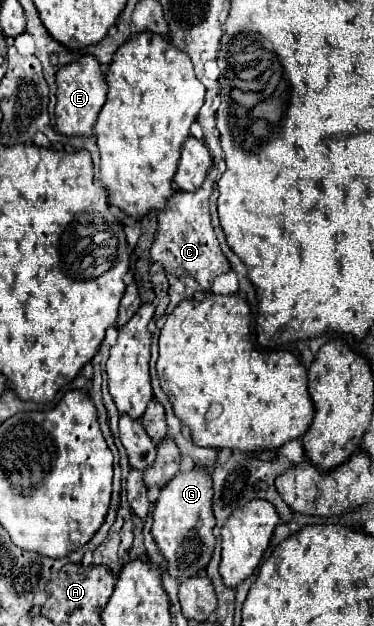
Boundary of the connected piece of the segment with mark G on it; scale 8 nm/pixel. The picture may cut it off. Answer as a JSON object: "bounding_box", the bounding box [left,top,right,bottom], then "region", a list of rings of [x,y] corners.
{"bounding_box":[152,467,214,579],"region":[[[194,467],[188,473],[178,473],[168,485],[162,487],[152,513],[152,537],[166,559],[168,575],[174,579],[188,579],[210,563],[214,539],[214,513],[212,513],[212,479],[204,467]]]}

